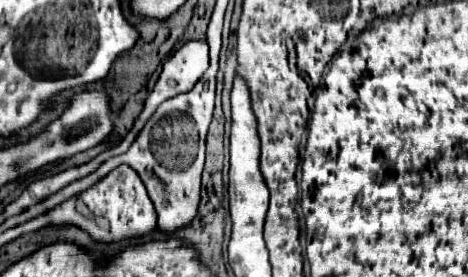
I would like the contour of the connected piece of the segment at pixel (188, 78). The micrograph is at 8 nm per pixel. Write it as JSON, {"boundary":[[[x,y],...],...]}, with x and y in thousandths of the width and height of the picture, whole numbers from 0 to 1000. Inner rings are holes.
{"boundary":[[[404,148],[404,155],[395,155],[391,170],[382,170],[382,177],[353,220],[348,256],[344,256],[340,285],[335,285],[335,300],[331,300],[331,321],[327,321],[323,343],[314,350],[310,394],[306,394],[301,415],[288,430],[280,473],[267,487],[267,502],[263,502],[259,516],[250,516],[246,531],[237,531],[237,538],[229,538],[224,552],[216,552],[212,574],[224,574],[224,581],[229,581],[233,567],[246,567],[246,560],[267,552],[267,545],[280,531],[280,516],[288,509],[288,495],[297,487],[297,473],[301,473],[310,444],[314,444],[314,430],[331,408],[331,394],[335,394],[348,365],[357,365],[361,350],[374,350],[374,343],[382,343],[382,336],[400,336],[400,329],[408,329],[412,307],[417,307],[417,300],[429,285],[429,271],[442,256],[442,242],[447,242],[447,170],[442,170],[438,148]]]}

